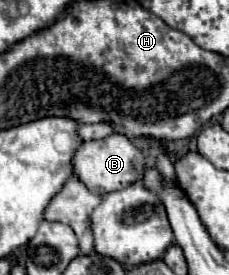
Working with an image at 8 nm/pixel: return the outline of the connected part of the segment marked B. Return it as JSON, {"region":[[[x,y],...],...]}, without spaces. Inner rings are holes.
{"region":[[[111,134],[101,140],[83,142],[73,154],[73,176],[79,178],[93,194],[109,194],[113,190],[121,190],[135,180],[141,180],[145,170],[143,154],[129,142],[129,138],[121,134]]]}

